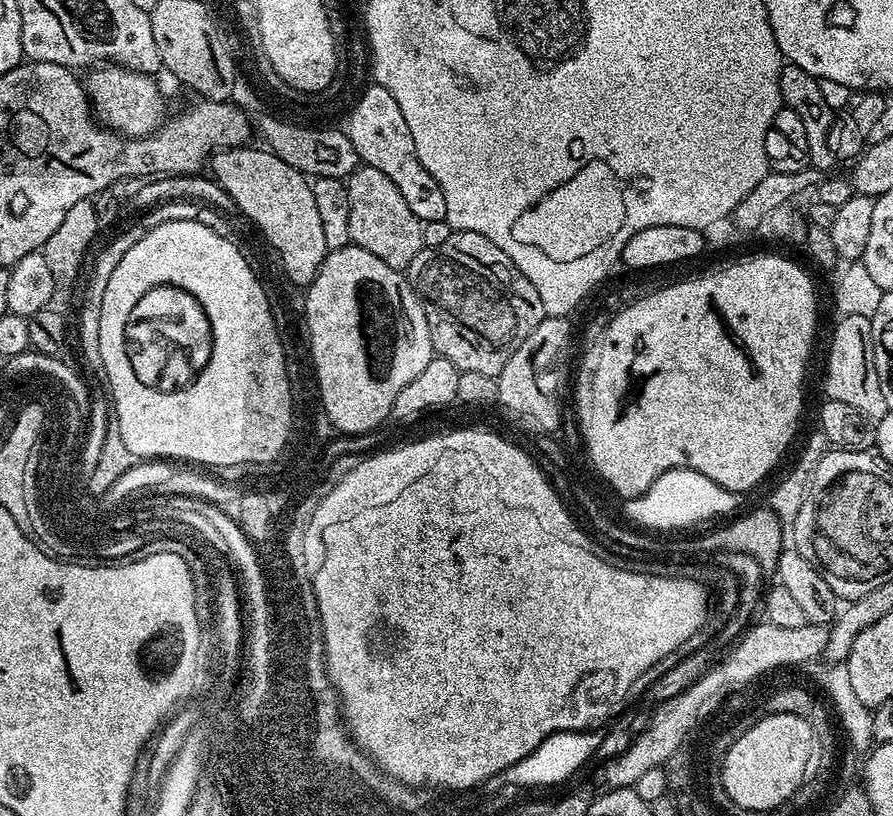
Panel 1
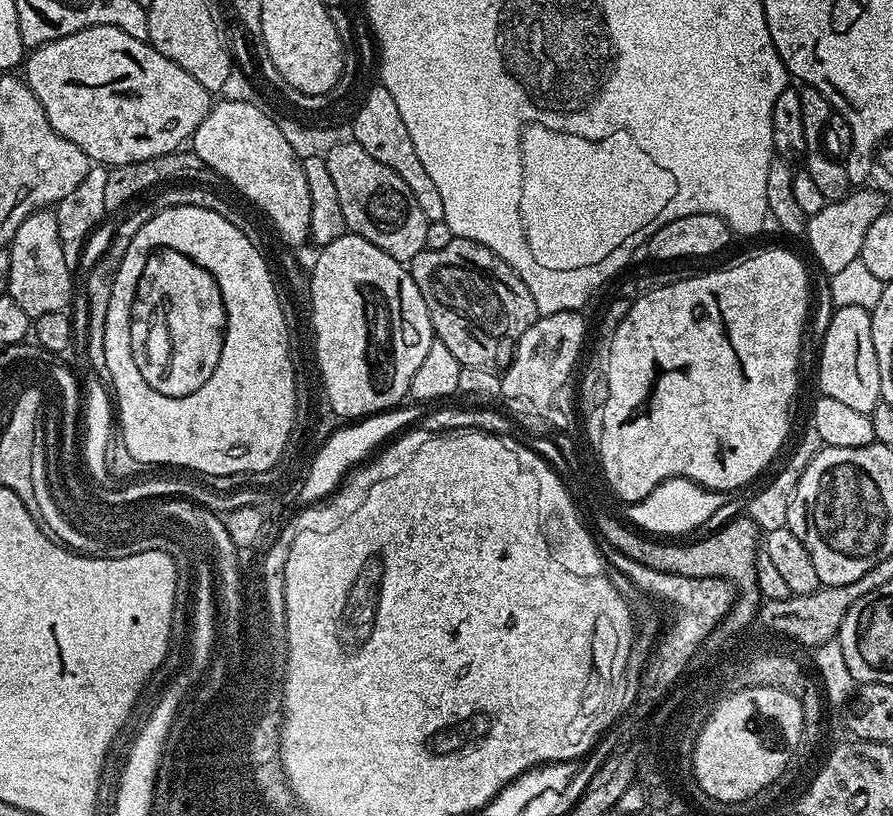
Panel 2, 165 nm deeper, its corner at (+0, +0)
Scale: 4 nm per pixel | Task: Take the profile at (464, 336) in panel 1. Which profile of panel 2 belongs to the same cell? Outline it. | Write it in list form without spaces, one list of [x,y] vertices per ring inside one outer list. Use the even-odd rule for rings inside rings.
[[[454,238],[443,250],[425,248],[410,261],[410,271],[430,314],[435,339],[440,340],[454,353],[461,366],[469,368],[507,368],[516,353],[516,344],[525,330],[538,318],[534,298],[526,290],[526,282],[498,254],[473,240]]]

